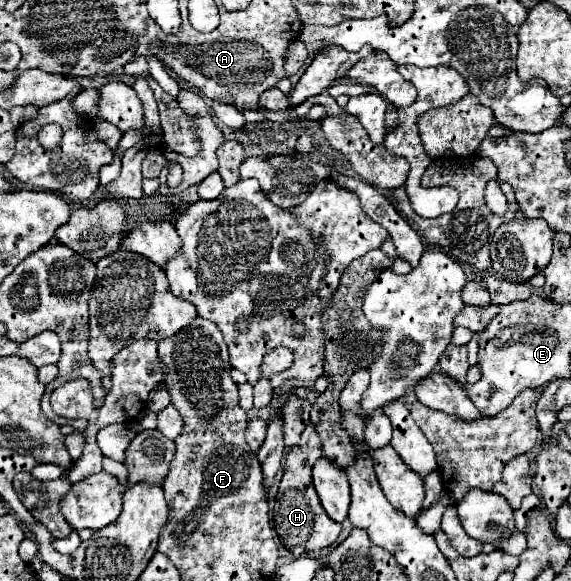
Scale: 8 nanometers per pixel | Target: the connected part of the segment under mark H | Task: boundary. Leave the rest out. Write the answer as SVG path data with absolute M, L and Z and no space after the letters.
M308 424L300 442L286 452L284 476L282 476L282 482L280 482L280 488L276 494L276 504L274 504L274 526L280 536L280 542L296 558L300 558L308 552L316 552L320 548L332 546L332 520L328 518L328 514L324 512L324 508L316 496L316 490L312 486L312 474L310 474L316 458L320 458L320 456L322 456L320 434L316 432L314 426Z

